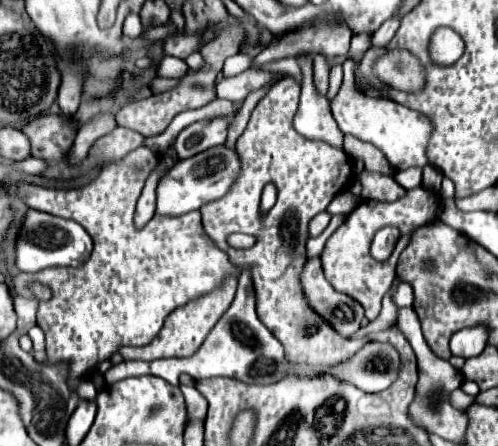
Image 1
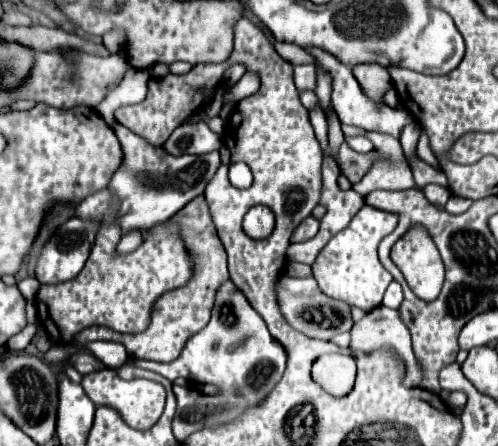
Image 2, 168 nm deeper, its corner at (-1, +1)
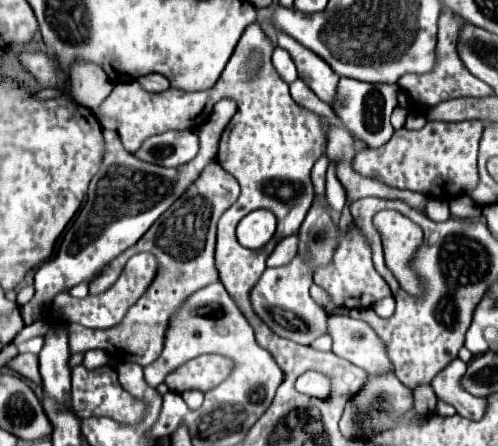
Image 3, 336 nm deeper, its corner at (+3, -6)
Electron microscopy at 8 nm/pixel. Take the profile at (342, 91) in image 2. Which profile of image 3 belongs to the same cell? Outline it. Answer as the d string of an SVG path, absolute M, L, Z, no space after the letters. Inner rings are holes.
M278 35L278 45L286 49L294 59L298 67L298 77L304 79L304 83L308 83L308 87L322 101L332 105L340 77L330 69L330 65L322 57L312 55L312 51L308 51L306 47L300 47L300 43L296 43L294 39L288 39L288 35Z

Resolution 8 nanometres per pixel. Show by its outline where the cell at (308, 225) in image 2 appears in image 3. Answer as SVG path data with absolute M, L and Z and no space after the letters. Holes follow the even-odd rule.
M290 235L282 239L268 257L268 267L280 267L290 263L296 257L296 251L298 251L298 235Z

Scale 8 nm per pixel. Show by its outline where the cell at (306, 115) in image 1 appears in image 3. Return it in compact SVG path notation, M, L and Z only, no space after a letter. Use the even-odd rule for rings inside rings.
M428 121L420 131L400 129L394 137L378 147L364 149L358 153L358 159L352 161L356 173L364 177L372 177L388 187L410 189L424 193L436 199L450 199L456 195L464 195L472 191L478 183L476 157L478 157L478 141L482 135L482 121Z

